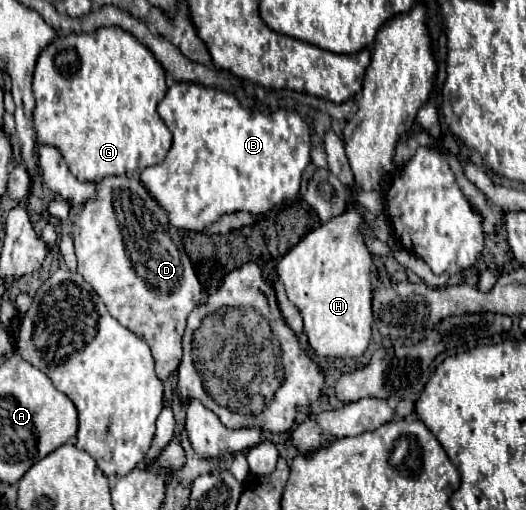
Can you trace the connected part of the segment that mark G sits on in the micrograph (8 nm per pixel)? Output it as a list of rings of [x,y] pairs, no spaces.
[[[100,28],[90,34],[54,38],[38,56],[32,88],[36,98],[34,128],[38,144],[58,148],[70,172],[80,182],[100,182],[106,176],[156,166],[172,146],[172,134],[156,112],[158,102],[166,94],[164,70],[152,52],[122,28]]]

